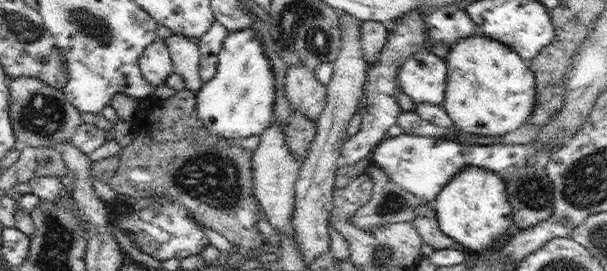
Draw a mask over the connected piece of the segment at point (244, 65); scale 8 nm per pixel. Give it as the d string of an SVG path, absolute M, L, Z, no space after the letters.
M257 30L229 31L219 49L215 76L196 93L197 114L207 129L229 140L261 135L273 121L275 90L275 73Z

